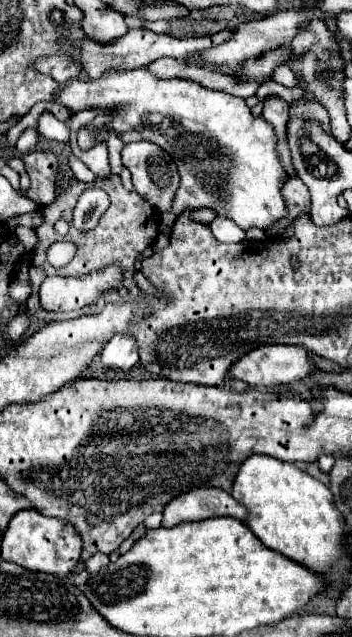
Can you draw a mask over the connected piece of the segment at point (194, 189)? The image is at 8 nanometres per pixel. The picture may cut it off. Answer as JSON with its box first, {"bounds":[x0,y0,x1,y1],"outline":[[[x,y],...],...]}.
{"bounds":[55,67,287,229],"outline":[[[147,67],[139,69],[109,69],[103,73],[103,77],[95,81],[71,81],[69,85],[61,87],[55,97],[55,103],[61,103],[69,109],[69,115],[77,115],[79,111],[107,111],[105,125],[115,131],[137,131],[143,139],[157,143],[163,147],[179,167],[181,185],[175,195],[173,207],[167,213],[161,213],[161,225],[173,225],[175,219],[187,209],[187,207],[211,207],[219,215],[233,219],[241,229],[247,227],[259,227],[265,229],[273,225],[277,219],[285,217],[285,201],[279,193],[281,183],[287,179],[287,173],[277,157],[275,151],[275,133],[273,127],[263,119],[255,117],[251,109],[247,107],[245,99],[233,97],[225,91],[213,91],[207,89],[191,79],[161,79]]]}

